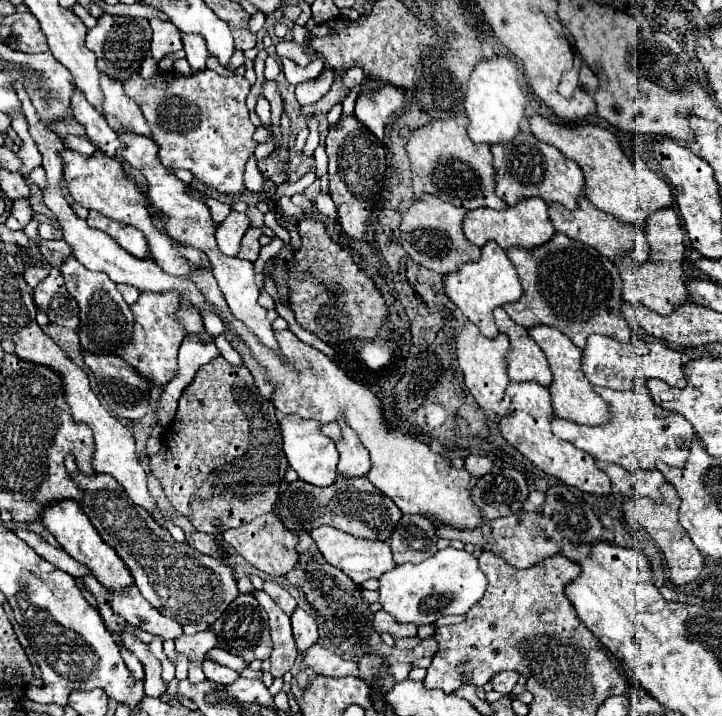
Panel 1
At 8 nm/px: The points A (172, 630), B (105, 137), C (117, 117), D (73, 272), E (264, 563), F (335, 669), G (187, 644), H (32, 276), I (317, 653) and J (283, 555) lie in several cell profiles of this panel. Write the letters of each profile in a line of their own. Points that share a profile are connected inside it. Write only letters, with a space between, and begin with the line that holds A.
A
B
C
D
E J
F I
G
H

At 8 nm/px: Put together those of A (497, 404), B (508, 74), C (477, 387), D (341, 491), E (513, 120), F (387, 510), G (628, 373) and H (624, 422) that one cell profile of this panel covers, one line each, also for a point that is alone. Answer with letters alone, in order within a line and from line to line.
A C
B E
D F
G
H

